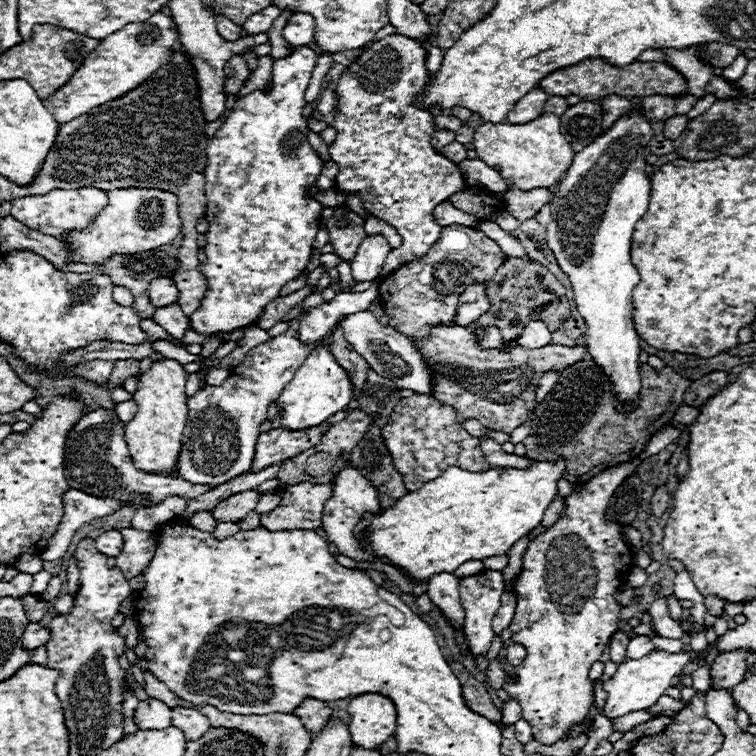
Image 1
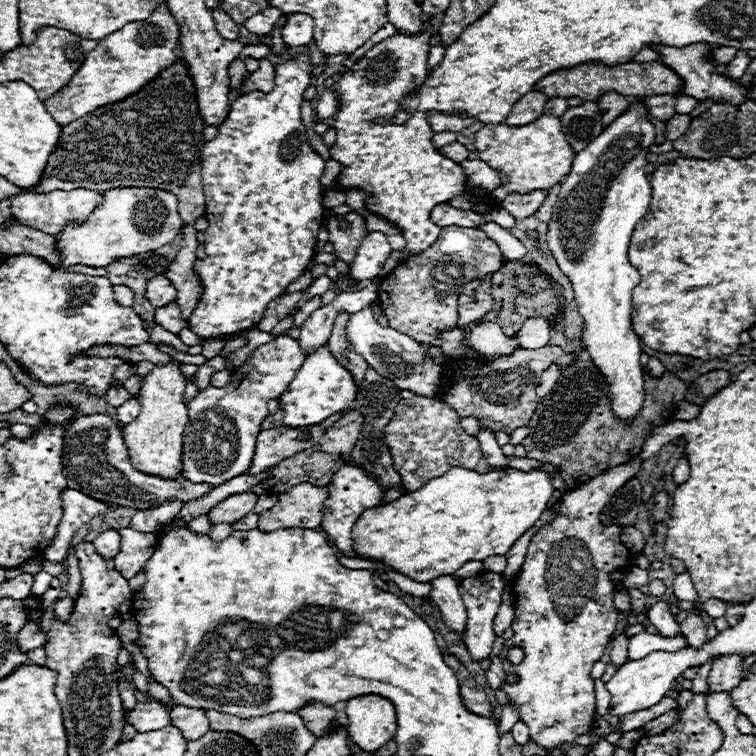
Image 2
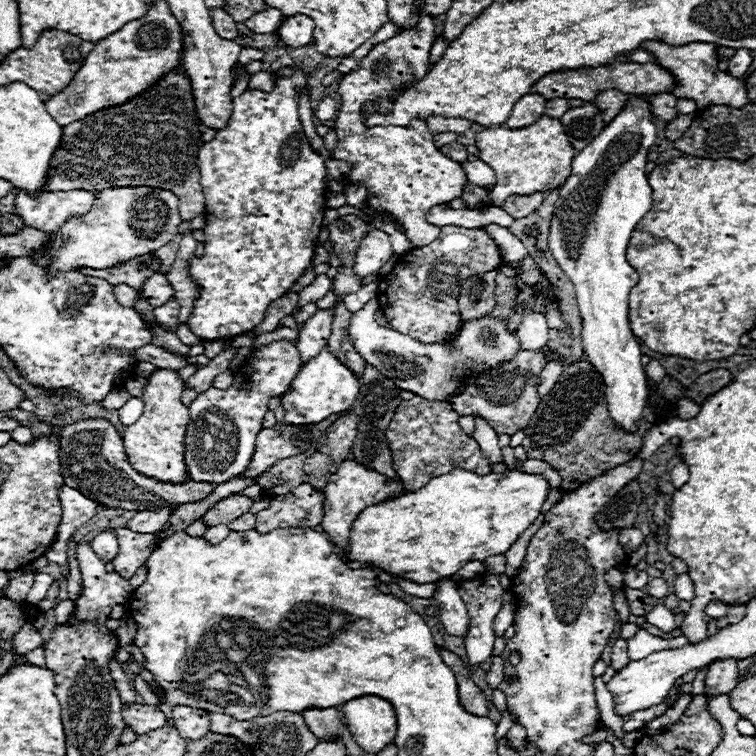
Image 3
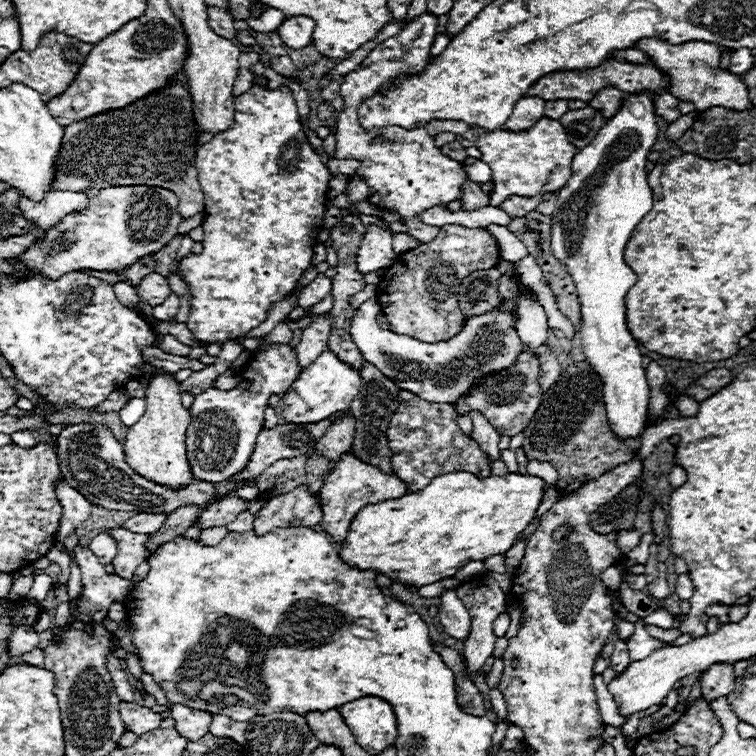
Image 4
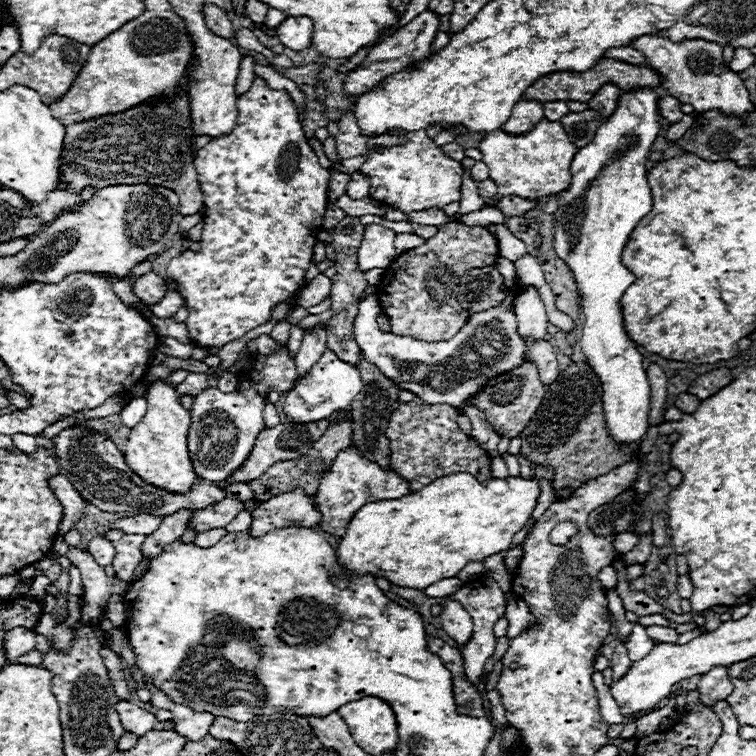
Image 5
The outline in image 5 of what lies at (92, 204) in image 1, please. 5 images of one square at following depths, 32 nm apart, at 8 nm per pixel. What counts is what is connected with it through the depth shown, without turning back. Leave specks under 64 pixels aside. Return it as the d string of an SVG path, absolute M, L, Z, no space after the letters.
M52 192L52 194L48 194L48 200L44 200L42 204L32 204L30 202L30 206L34 208L34 212L44 220L44 222L52 222L54 218L58 218L64 210L68 210L68 208L76 208L76 206L80 206L80 204L84 204L82 200L80 200L80 196L78 194L70 194L70 192Z

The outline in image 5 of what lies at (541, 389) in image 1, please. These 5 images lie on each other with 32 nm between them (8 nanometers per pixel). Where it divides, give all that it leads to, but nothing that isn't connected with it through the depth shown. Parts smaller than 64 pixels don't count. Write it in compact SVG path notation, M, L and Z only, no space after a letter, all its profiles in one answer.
M528 338L524 342L526 342L526 356L528 360L536 364L540 380L544 380L544 384L552 384L558 376L558 362L556 362L554 346L548 340Z

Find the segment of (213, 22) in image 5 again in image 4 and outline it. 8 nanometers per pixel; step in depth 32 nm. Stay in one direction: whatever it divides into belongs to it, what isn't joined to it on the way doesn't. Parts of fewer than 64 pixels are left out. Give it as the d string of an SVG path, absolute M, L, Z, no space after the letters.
M208 6L208 24L210 28L222 36L222 38L234 38L236 30L234 30L234 20L226 10L220 10L216 6Z

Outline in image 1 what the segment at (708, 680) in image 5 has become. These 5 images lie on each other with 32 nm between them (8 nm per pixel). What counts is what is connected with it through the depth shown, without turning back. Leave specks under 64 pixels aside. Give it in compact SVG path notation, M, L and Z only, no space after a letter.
M726 652L724 656L718 656L710 670L712 690L730 690L740 684L746 672L746 656L748 652Z

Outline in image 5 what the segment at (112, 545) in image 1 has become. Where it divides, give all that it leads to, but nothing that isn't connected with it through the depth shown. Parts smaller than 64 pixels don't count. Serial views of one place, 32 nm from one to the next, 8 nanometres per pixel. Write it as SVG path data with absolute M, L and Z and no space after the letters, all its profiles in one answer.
M96 536L96 538L92 538L90 544L88 544L88 552L90 552L90 556L94 556L94 560L96 560L100 566L108 566L108 564L112 564L114 554L116 554L114 546L112 546L104 536Z

